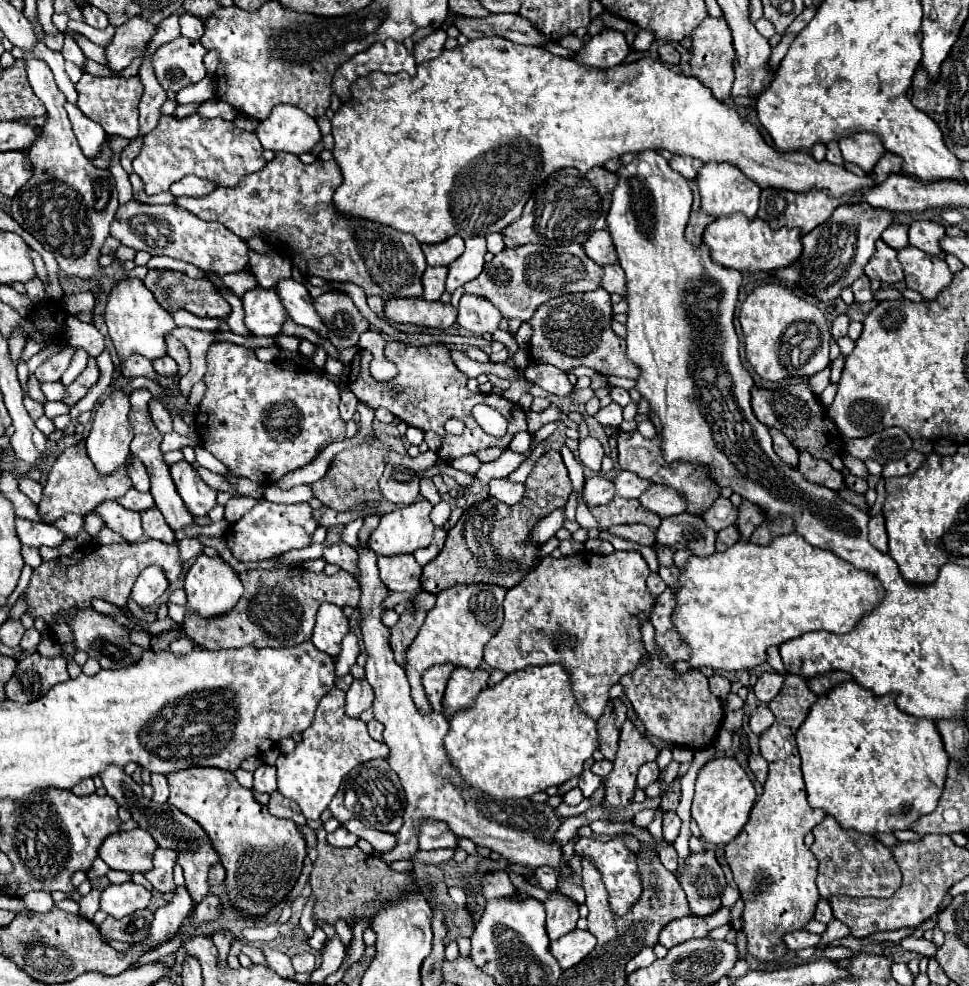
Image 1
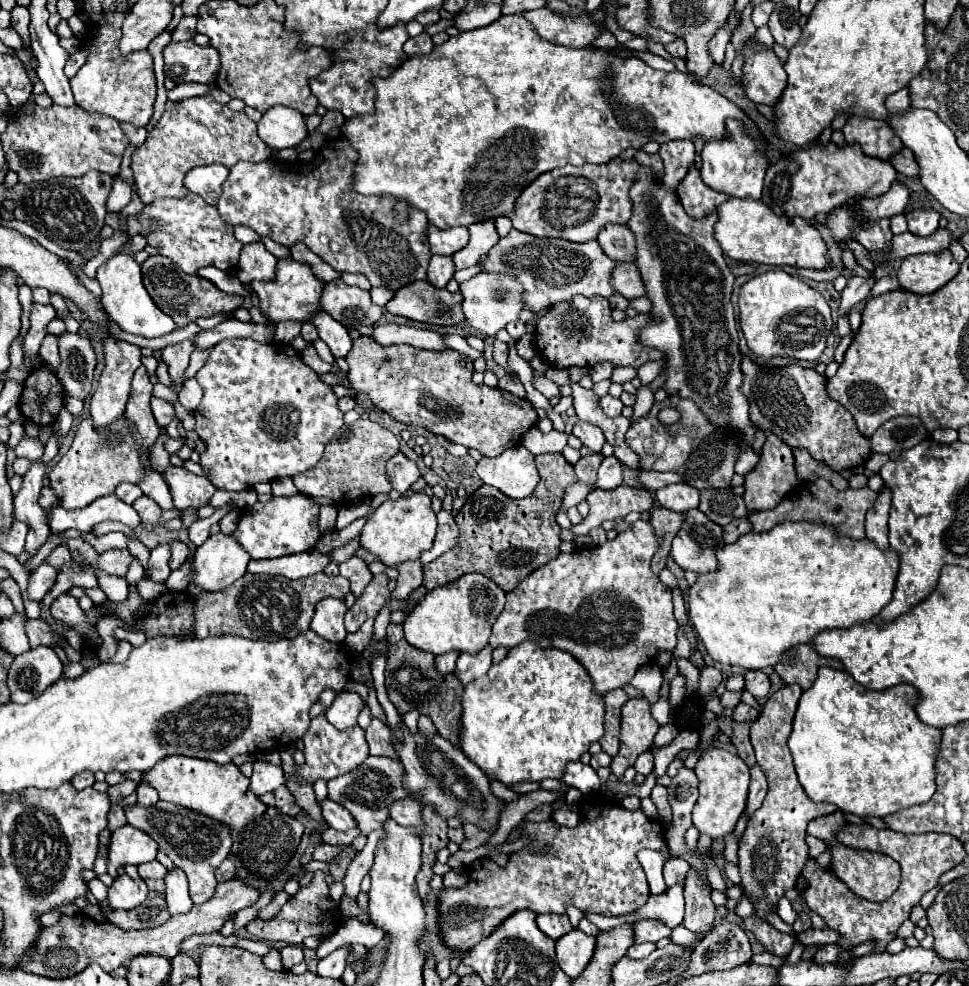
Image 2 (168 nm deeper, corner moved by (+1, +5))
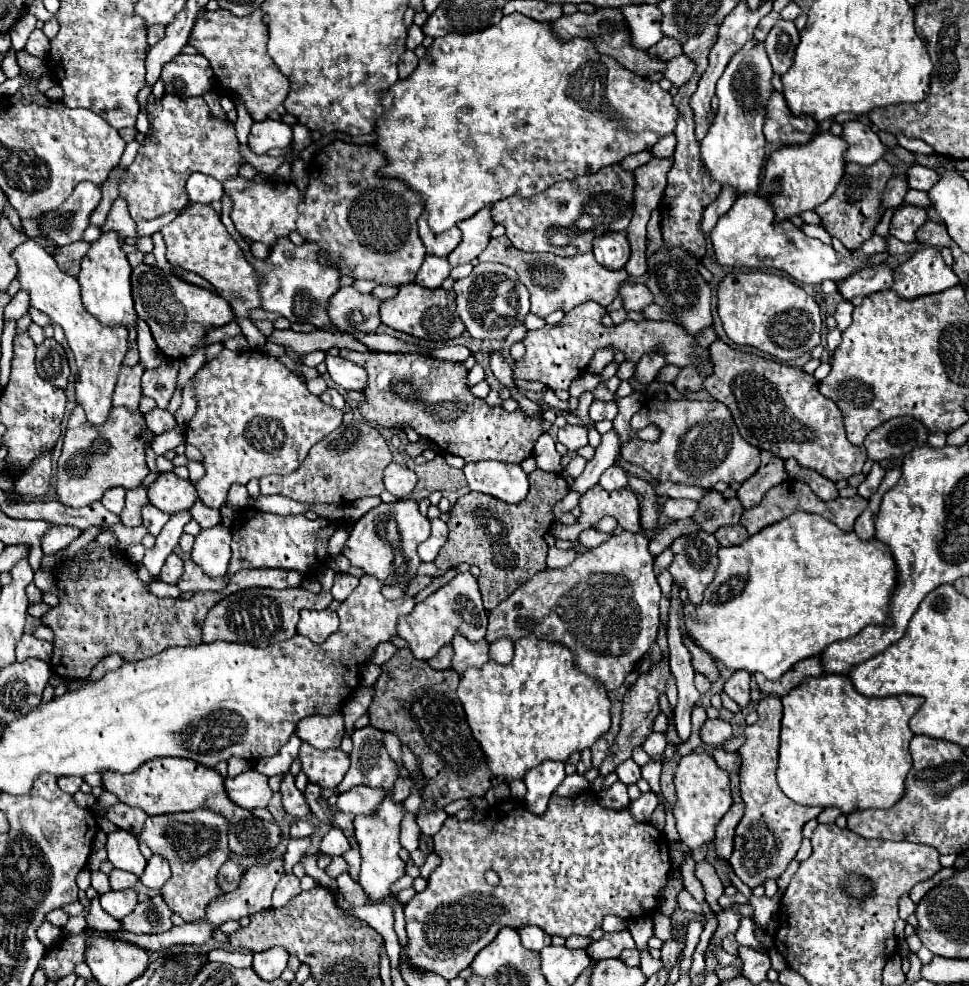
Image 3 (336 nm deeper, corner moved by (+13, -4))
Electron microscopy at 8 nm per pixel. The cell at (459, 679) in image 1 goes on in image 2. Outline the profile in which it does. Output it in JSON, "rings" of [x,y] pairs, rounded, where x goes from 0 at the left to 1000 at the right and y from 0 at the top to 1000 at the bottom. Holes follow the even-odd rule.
{"rings":[[[506,653],[499,655],[493,663],[481,663],[477,661],[473,671],[471,671],[471,686],[475,688],[475,692],[481,696],[483,692],[487,690],[502,690],[502,684],[506,680],[506,673],[508,673],[508,659]]]}

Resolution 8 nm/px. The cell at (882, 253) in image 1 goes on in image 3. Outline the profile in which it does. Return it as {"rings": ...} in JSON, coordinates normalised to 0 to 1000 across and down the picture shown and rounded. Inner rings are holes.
{"rings":[[[906,163],[904,167],[898,167],[898,169],[873,165],[873,175],[871,175],[871,182],[867,184],[867,188],[863,190],[863,196],[854,204],[844,208],[842,216],[846,218],[850,232],[859,240],[865,240],[875,255],[881,257],[883,253],[888,253],[888,248],[896,240],[902,238],[906,222],[910,220],[906,206],[908,206],[912,190],[914,190],[914,184],[918,180],[921,180],[921,169],[914,163]]]}

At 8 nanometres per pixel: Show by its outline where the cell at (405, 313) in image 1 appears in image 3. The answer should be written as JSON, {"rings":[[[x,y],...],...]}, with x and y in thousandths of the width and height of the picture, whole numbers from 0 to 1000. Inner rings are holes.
{"rings":[[[421,287],[413,291],[409,301],[392,309],[392,322],[396,330],[409,336],[415,336],[433,344],[444,344],[444,346],[462,346],[479,338],[479,330],[469,313],[471,313],[469,295],[458,295],[458,293],[446,295],[446,293],[436,293],[429,287]]]}

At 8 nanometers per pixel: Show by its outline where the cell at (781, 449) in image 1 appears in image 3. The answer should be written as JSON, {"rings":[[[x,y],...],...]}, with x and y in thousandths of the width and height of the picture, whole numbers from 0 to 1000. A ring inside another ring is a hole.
{"rings":[[[786,457],[786,470],[782,478],[772,484],[766,494],[762,496],[762,508],[766,510],[768,516],[774,516],[786,508],[786,504],[799,494],[811,488],[811,478],[809,478],[809,468],[799,463],[797,459]]]}

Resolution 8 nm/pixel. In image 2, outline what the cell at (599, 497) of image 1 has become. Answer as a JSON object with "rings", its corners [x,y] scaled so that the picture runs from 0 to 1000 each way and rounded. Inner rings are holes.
{"rings":[[[636,462],[623,465],[617,477],[615,493],[621,497],[634,497],[640,491],[642,491],[642,469],[638,469]]]}

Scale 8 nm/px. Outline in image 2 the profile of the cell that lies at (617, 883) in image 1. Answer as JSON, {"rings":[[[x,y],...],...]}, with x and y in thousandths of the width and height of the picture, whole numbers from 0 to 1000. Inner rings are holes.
{"rings":[[[613,803],[601,809],[609,819],[599,824],[599,834],[594,840],[578,838],[574,832],[561,834],[539,834],[539,848],[549,850],[545,858],[526,866],[522,878],[514,878],[508,870],[493,870],[481,880],[483,897],[479,901],[456,901],[452,909],[452,943],[456,957],[477,970],[485,966],[495,953],[506,949],[518,933],[528,929],[535,923],[547,923],[551,927],[584,927],[584,919],[594,919],[601,925],[613,925],[621,929],[642,929],[650,927],[663,917],[667,917],[671,903],[667,895],[667,886],[656,870],[656,866],[665,860],[673,860],[679,864],[689,864],[683,836],[671,832],[663,822],[646,822],[638,813],[630,813],[621,803]]]}

